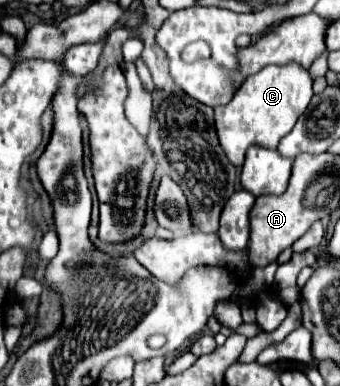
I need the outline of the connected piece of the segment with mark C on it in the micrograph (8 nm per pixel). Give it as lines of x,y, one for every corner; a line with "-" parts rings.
297,63
289,65
267,65
259,73
249,75
243,85
235,91
233,99
215,109
215,129
219,143
227,155
227,159
241,167
245,159
245,151
251,145
261,145
267,149
277,149
279,141
293,129
297,119
307,109
313,97
313,79
307,69

